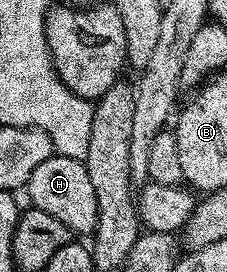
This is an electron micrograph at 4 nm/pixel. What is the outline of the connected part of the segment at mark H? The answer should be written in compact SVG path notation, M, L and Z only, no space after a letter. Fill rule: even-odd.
M56 153L36 166L27 184L29 199L34 208L43 213L51 213L58 221L63 221L74 236L89 237L97 228L99 205L95 201L95 189L91 177L87 177L87 168L80 159L63 157ZM85 235L85 236L81 236Z

